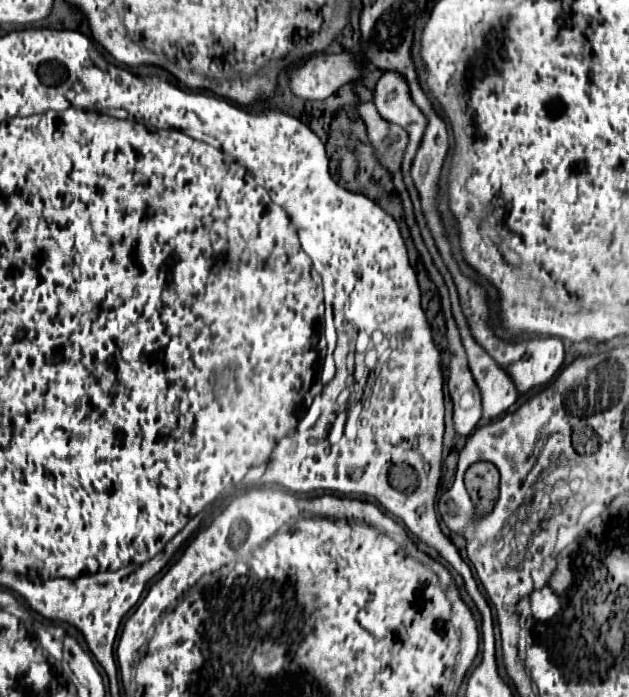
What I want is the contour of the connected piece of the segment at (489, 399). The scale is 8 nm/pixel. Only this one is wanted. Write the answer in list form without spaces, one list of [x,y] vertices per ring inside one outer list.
[[[469,325],[467,331],[461,331],[461,339],[467,349],[471,373],[483,395],[483,417],[493,419],[517,401],[519,391],[515,389],[511,377],[507,377],[507,371],[499,369],[499,365],[491,361],[491,355],[485,353],[485,349],[473,339]]]

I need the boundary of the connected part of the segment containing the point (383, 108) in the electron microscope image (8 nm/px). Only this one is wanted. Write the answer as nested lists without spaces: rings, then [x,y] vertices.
[[[383,73],[373,91],[373,103],[377,105],[383,119],[407,129],[409,145],[405,151],[405,159],[413,159],[419,149],[419,141],[423,139],[427,117],[413,103],[407,79],[399,77],[397,73]]]

